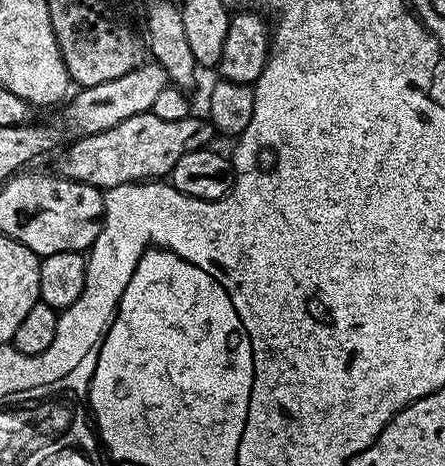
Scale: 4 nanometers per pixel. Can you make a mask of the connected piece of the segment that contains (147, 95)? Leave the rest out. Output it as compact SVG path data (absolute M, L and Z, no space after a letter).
M145 62L130 70L130 74L122 74L122 78L79 89L75 93L77 96L63 105L65 108L60 112L60 120L64 123L65 130L69 132L69 137L79 138L98 134L102 130L110 130L110 126L118 126L118 122L126 118L134 118L134 114L151 112L154 98L163 88L169 87L169 84L168 75L164 73L160 64Z

